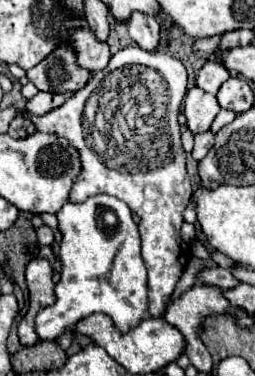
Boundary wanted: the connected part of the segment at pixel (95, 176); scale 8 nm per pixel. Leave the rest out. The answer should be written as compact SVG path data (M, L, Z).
M129 45L117 51L109 65L95 73L87 85L61 107L41 117L23 111L37 131L65 137L79 151L81 173L71 185L71 203L83 203L93 195L105 193L125 201L129 209L137 213L141 257L149 273L151 317L163 315L175 291L173 241L177 243L177 235L173 235L173 213L185 209L193 193L177 123L185 91L187 69L179 59Z

